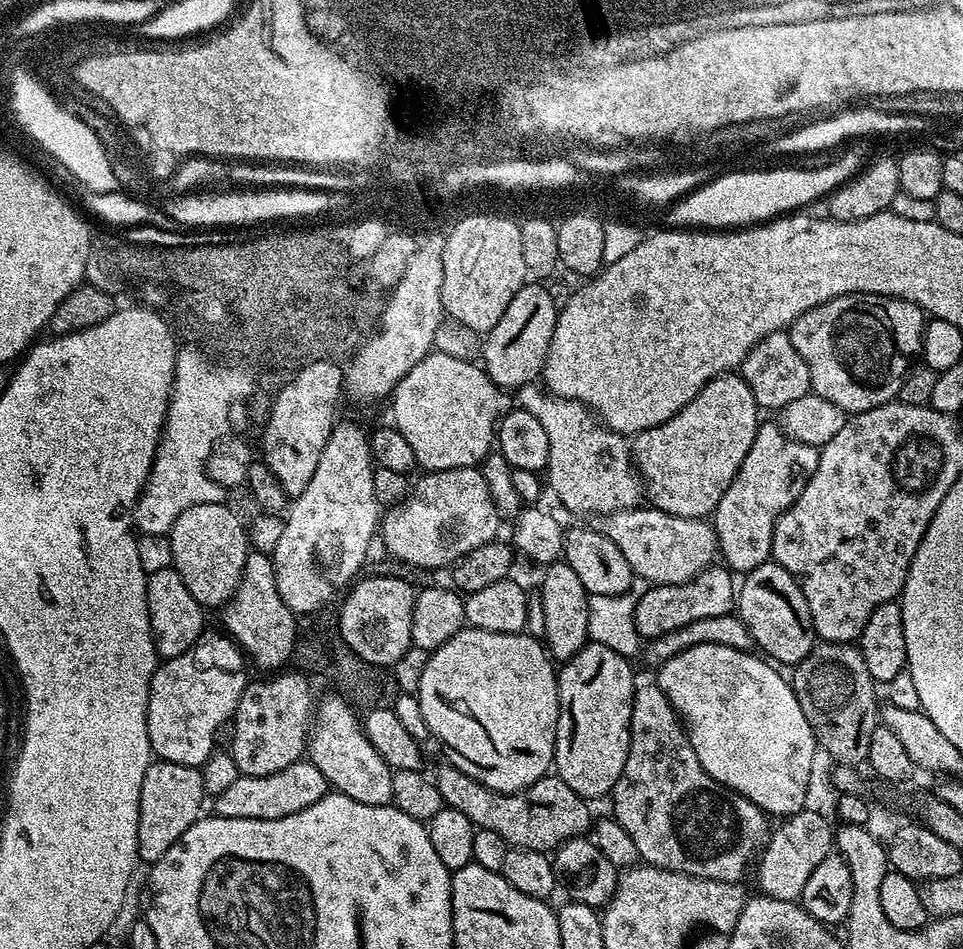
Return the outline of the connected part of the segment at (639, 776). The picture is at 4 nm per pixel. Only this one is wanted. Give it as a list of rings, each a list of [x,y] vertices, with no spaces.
[[[656,682],[641,683],[632,699],[628,757],[618,782],[612,787],[611,800],[611,815],[622,826],[622,830],[634,838],[637,857],[645,865],[662,870],[734,884],[745,879],[744,871],[751,864],[753,867],[770,839],[770,820],[766,813],[754,806],[754,802],[722,786],[710,778],[706,770],[702,770],[702,762],[698,762],[698,754],[694,754],[694,746],[690,746],[688,734],[676,709]]]

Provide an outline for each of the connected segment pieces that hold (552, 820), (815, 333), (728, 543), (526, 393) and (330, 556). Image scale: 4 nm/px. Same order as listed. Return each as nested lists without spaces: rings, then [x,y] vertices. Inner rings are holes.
[[[440,762],[434,771],[434,779],[438,786],[438,794],[442,794],[447,807],[458,810],[470,818],[470,822],[475,828],[482,830],[494,830],[494,834],[500,835],[511,847],[525,848],[526,850],[538,850],[547,853],[555,850],[567,840],[572,840],[576,836],[584,836],[591,829],[594,823],[594,815],[590,809],[589,801],[584,797],[574,794],[566,782],[562,782],[559,776],[549,774],[542,777],[538,782],[534,782],[529,788],[524,788],[520,792],[495,792],[490,790],[482,782],[470,778],[470,774],[462,774],[453,764]]]
[[[854,292],[806,310],[806,314],[792,323],[790,335],[794,350],[798,350],[798,354],[802,354],[802,362],[810,366],[812,391],[826,398],[826,402],[834,402],[834,406],[841,408],[845,414],[855,414],[874,410],[899,397],[906,374],[923,353],[924,341],[921,336],[925,323],[926,313],[914,304],[890,296]]]
[[[764,422],[756,429],[754,442],[750,442],[750,451],[742,458],[734,482],[726,486],[722,502],[718,502],[710,517],[716,530],[719,559],[733,573],[747,574],[772,560],[774,526],[798,494],[806,490],[806,482],[810,482],[814,470],[818,470],[819,457],[819,448],[806,446],[806,442],[794,442],[794,438],[780,429],[779,423]]]
[[[539,383],[523,384],[518,396],[519,407],[534,414],[546,429],[546,439],[550,441],[546,484],[551,491],[552,488],[556,491],[566,511],[593,512],[596,518],[603,518],[641,503],[642,481],[632,463],[630,444],[625,437],[605,428],[577,400],[553,396],[542,390]]]
[[[337,423],[322,450],[322,458],[318,458],[314,478],[310,478],[306,490],[302,490],[302,494],[289,503],[283,517],[285,520],[279,525],[276,545],[270,555],[274,578],[278,582],[278,594],[282,594],[282,602],[286,602],[293,614],[317,612],[325,607],[328,599],[357,575],[355,572],[363,566],[372,540],[374,544],[382,506],[374,494],[374,461],[368,438],[369,433],[363,432],[356,424]]]

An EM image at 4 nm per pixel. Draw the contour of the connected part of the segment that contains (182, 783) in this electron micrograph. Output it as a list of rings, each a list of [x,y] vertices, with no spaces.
[[[153,759],[146,770],[146,778],[142,778],[142,790],[138,802],[138,857],[145,865],[156,863],[182,834],[196,820],[201,819],[200,807],[206,801],[204,783],[200,768],[187,768],[174,762]]]

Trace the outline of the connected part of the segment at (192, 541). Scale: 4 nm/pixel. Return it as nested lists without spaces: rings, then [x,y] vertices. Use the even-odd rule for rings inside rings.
[[[227,503],[190,506],[175,519],[166,543],[170,546],[172,567],[182,578],[186,590],[203,608],[223,607],[236,592],[250,551],[247,529]]]

